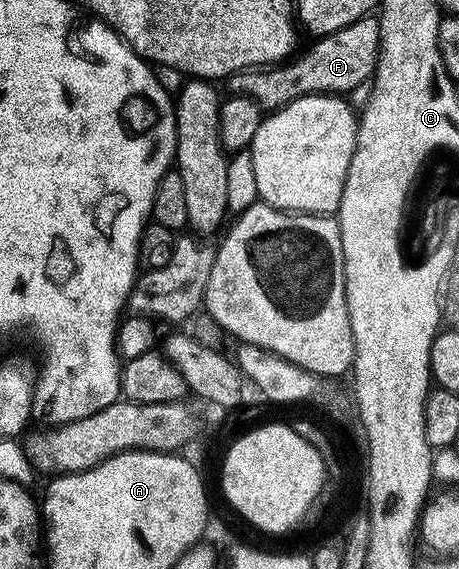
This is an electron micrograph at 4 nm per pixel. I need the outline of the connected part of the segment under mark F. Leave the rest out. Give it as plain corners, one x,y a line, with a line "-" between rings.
369,18
354,22
354,26
338,30
338,34
317,39
313,44
316,44
313,48
308,48
305,52
303,49
299,55
285,63
237,72
227,81
227,91
256,100
268,114
281,112
294,102
311,96
347,97
375,77
376,68
380,65
382,46
380,21

